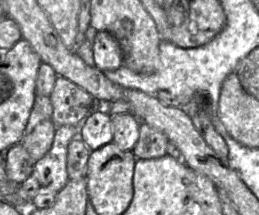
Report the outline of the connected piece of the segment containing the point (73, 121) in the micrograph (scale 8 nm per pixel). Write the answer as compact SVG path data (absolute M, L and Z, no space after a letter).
M62 76L57 77L49 98L53 107L51 119L57 127L77 126L93 110L109 103L97 102L87 91Z

